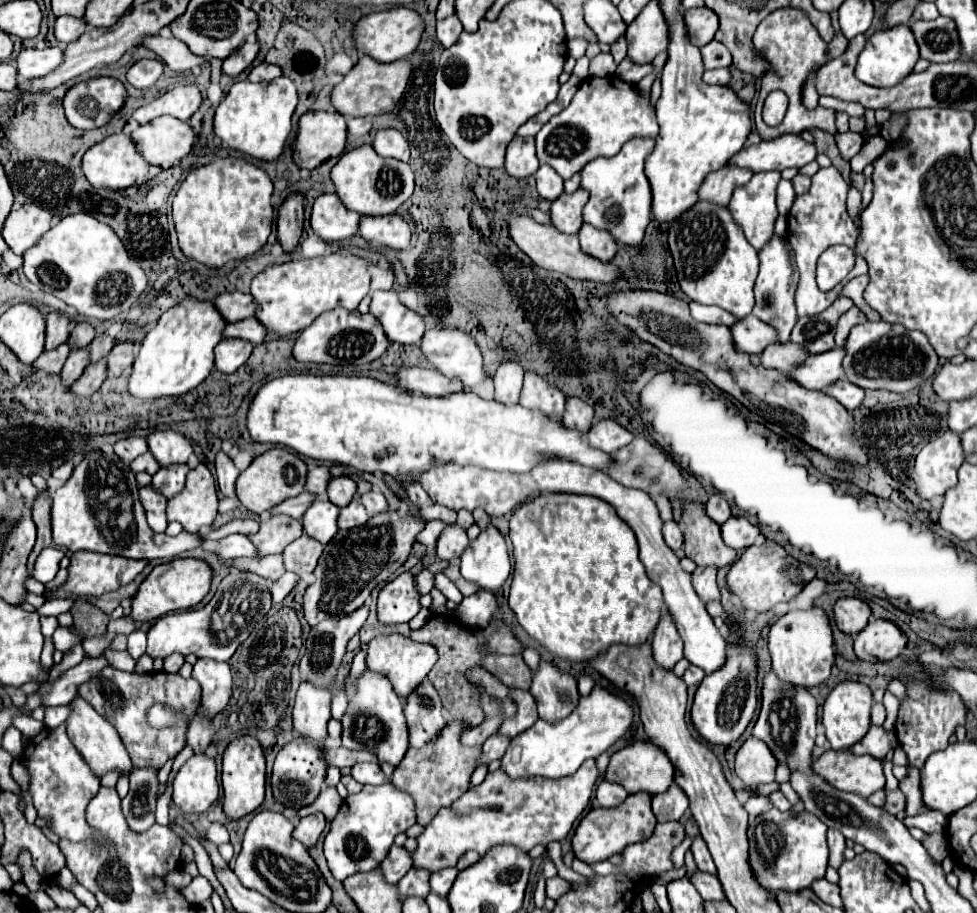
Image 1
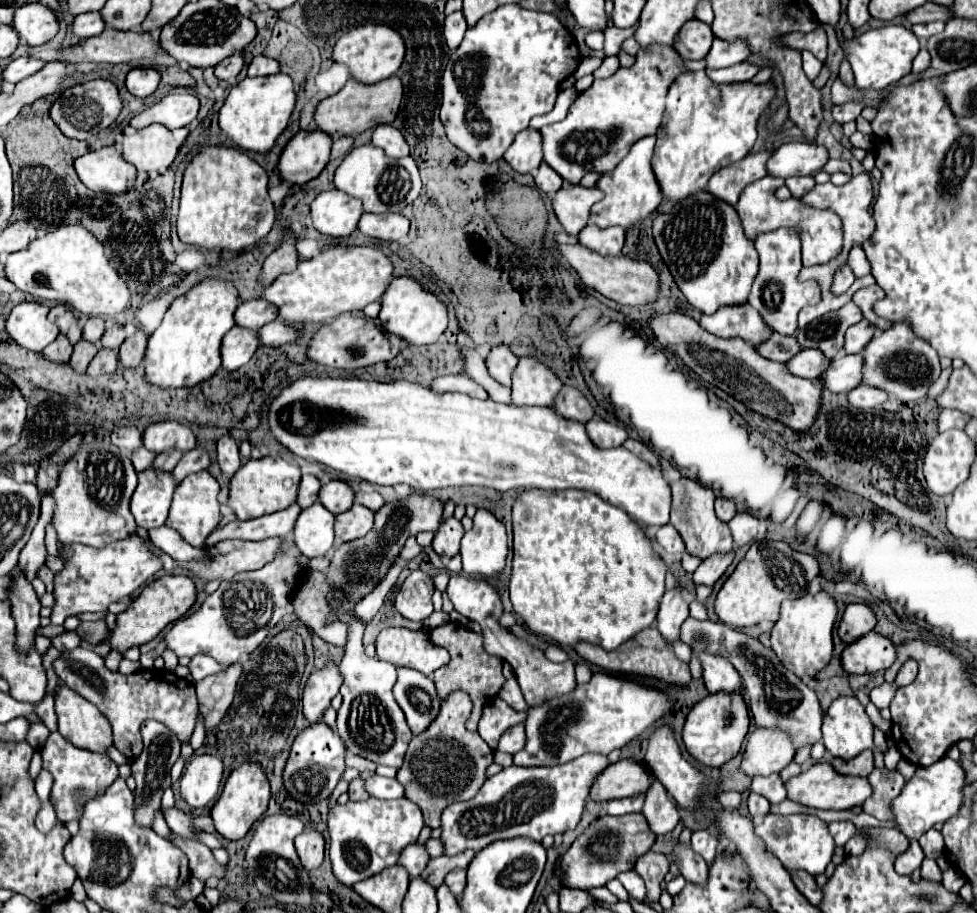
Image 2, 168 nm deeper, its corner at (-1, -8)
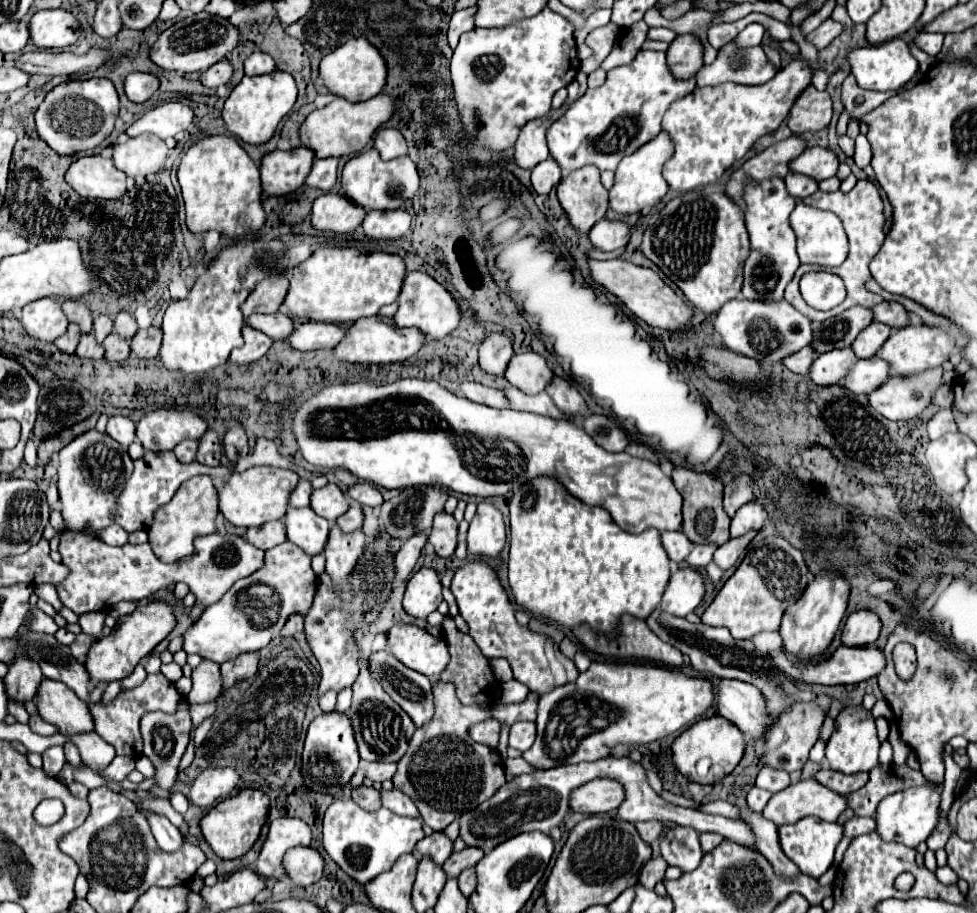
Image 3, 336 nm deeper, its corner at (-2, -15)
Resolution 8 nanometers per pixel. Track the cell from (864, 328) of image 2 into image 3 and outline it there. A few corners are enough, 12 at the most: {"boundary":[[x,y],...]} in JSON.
{"boundary":[[872,322],[852,342],[858,358],[872,358],[892,328]]}

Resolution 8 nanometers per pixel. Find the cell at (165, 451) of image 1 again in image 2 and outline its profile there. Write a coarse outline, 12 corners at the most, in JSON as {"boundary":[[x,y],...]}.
{"boundary":[[179,421],[145,427],[143,445],[155,453],[189,451],[195,435]]}

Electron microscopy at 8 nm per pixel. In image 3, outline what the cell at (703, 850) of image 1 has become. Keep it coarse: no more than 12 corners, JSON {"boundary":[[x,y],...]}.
{"boundary":[[700,834],[702,852],[712,852],[720,834]]}

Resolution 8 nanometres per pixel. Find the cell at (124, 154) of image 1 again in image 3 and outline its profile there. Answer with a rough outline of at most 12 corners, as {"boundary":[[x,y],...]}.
{"boundary":[[100,154],[76,160],[66,182],[84,198],[118,200],[126,174]]}

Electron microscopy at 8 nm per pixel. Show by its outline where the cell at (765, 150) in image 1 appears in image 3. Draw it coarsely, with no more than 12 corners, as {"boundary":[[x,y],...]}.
{"boundary":[[806,148],[788,166],[816,182],[836,176],[832,150]]}

